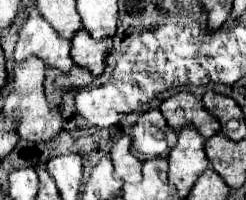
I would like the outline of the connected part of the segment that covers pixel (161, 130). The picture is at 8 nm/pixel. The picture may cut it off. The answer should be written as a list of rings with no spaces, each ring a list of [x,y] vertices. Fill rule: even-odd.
[[[150,109],[138,117],[138,123],[134,127],[134,137],[146,137],[146,135],[152,135],[154,139],[164,139],[168,143],[166,151],[156,153],[158,157],[168,157],[172,145],[176,145],[176,133],[166,125],[166,119],[158,109]]]

